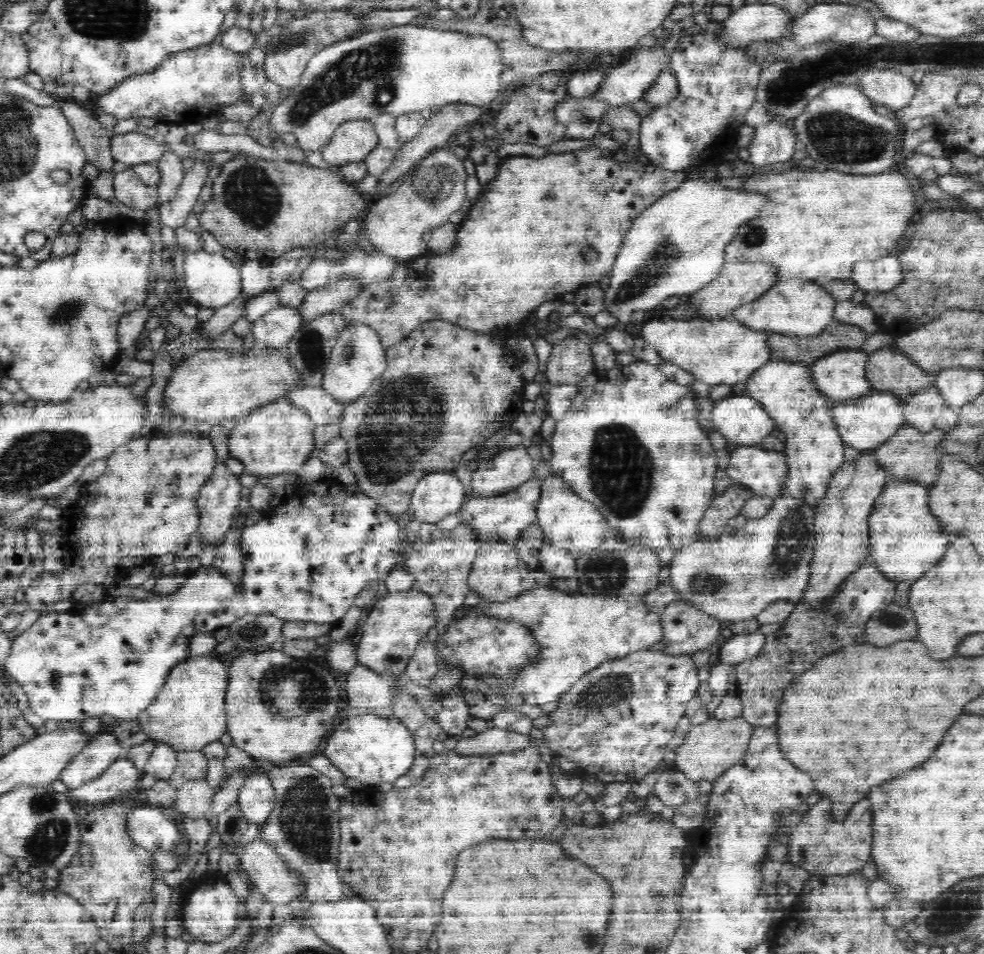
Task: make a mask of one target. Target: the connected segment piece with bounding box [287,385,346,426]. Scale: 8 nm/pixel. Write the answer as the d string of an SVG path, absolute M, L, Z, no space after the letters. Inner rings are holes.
M308 386L292 392L287 399L302 407L317 426L339 423L346 404L332 397L324 386Z

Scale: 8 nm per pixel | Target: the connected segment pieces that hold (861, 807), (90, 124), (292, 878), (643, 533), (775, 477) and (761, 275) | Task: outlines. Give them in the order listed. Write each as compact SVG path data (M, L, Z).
M824 798L820 800L812 810L803 812L803 820L799 825L794 827L794 834L790 836L789 853L791 855L791 865L805 869L811 876L814 875L850 875L857 871L862 871L868 861L872 860L874 846L872 806L870 800L864 798L860 800L846 817L844 822L832 820L832 800Z
M68 98L59 100L58 103L58 109L69 122L76 140L86 151L88 162L101 172L112 170L115 161L111 152L111 138L114 134L102 126L97 113L86 109L81 102Z
M260 827L260 833L254 838L253 842L246 846L238 847L241 854L241 865L243 870L248 873L250 881L254 886L266 896L266 900L274 904L286 905L286 902L292 903L298 896L305 895L310 881L292 867L292 863L284 861L284 857L278 853L276 843L270 843L268 838L264 837Z
M638 361L628 366L617 366L615 369L609 370L608 376L604 380L598 380L594 386L584 388L576 396L568 412L565 412L562 419L557 422L555 434L550 441L552 449L550 462L553 474L560 477L583 500L593 503L608 520L608 526L619 528L626 538L630 538L630 544L649 546L656 549L672 544L675 549L679 549L698 541L698 527L696 527L698 526L698 520L702 518L704 510L708 508L708 504L716 496L714 474L718 469L716 464L718 458L716 457L716 449L712 447L710 437L706 434L707 431L700 426L699 416L696 413L696 407L694 407L695 399L692 387L681 386L672 380L668 380L668 376L662 372L660 366L652 366L652 364Z
M739 445L730 453L726 469L735 486L772 500L782 495L789 475L785 451L761 445Z
M769 260L726 261L718 278L693 293L690 301L697 304L697 308L705 314L706 319L730 319L730 315L728 315L730 310L734 310L738 304L756 300L760 295L768 292L778 281L780 281L779 270Z

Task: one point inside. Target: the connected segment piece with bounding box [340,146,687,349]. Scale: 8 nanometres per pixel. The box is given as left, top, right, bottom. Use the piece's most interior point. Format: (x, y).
(519, 246)

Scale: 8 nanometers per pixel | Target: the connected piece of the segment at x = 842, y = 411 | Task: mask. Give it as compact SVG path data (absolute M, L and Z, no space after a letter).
M877 391L867 396L850 399L845 402L838 402L835 406L836 425L842 440L847 446L860 450L870 448L877 449L889 438L902 432L902 428L908 424L904 412L906 400L892 391Z

